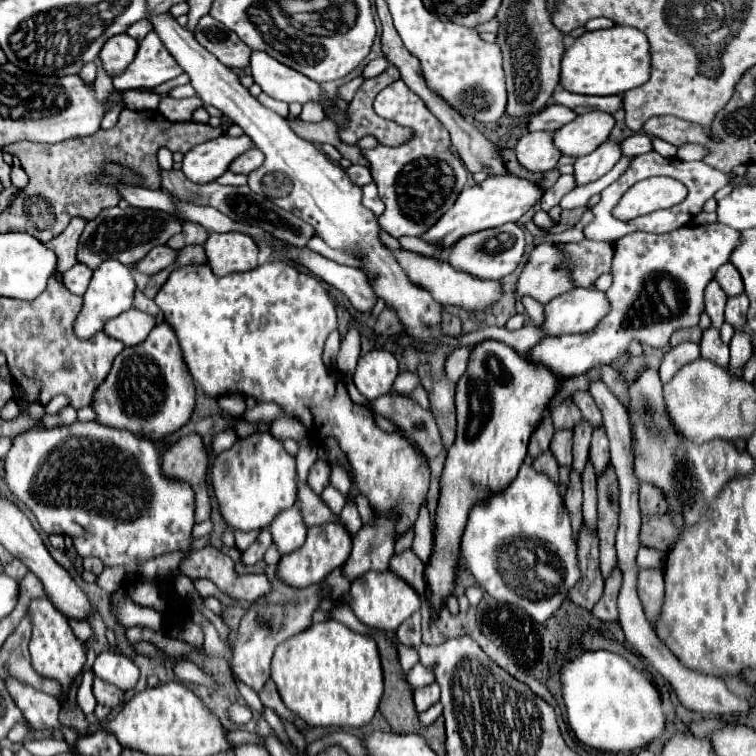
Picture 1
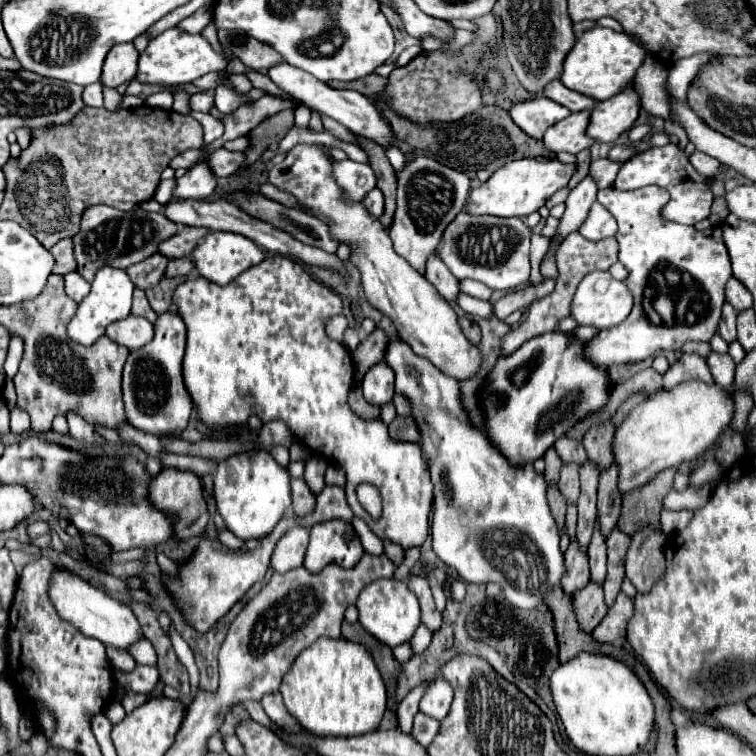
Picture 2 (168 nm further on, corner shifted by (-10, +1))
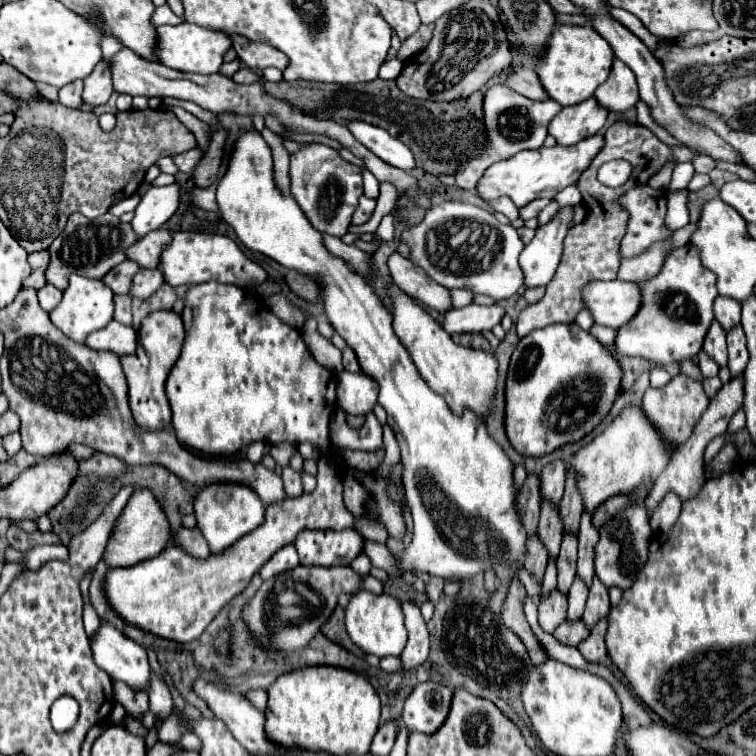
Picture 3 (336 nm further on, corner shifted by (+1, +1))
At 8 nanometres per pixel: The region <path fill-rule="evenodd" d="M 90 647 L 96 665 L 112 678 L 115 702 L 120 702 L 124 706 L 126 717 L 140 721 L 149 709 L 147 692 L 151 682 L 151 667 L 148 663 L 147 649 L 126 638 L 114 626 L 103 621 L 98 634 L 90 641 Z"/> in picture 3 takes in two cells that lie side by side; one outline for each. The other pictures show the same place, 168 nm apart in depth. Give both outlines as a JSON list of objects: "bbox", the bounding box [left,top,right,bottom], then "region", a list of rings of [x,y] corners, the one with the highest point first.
[{"bbox":[90,621,151,692],"region":[[[101,621],[98,634],[90,641],[90,647],[94,662],[101,670],[108,673],[112,681],[124,682],[134,691],[148,692],[149,683],[151,682],[151,667],[148,663],[148,654],[145,647],[126,638],[114,626],[103,621]]]},{"bbox":[113,681,149,721],"region":[[[113,681],[115,702],[122,704],[126,710],[126,717],[140,721],[140,718],[148,712],[149,695],[144,691],[134,691],[127,684]]]}]

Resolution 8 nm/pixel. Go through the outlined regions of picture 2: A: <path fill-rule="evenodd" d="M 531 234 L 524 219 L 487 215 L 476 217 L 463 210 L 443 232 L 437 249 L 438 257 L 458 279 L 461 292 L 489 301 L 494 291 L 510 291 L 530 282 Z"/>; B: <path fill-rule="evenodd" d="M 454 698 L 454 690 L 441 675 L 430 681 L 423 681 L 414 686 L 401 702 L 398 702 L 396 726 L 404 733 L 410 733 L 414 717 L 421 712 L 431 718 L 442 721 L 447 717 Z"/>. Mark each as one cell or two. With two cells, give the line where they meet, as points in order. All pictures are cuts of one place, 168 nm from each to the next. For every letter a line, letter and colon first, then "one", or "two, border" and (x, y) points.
A: two, border (458, 279), (464, 277), (477, 279), (493, 291)
B: two, border (431, 680), (420, 698), (418, 704), (420, 711)

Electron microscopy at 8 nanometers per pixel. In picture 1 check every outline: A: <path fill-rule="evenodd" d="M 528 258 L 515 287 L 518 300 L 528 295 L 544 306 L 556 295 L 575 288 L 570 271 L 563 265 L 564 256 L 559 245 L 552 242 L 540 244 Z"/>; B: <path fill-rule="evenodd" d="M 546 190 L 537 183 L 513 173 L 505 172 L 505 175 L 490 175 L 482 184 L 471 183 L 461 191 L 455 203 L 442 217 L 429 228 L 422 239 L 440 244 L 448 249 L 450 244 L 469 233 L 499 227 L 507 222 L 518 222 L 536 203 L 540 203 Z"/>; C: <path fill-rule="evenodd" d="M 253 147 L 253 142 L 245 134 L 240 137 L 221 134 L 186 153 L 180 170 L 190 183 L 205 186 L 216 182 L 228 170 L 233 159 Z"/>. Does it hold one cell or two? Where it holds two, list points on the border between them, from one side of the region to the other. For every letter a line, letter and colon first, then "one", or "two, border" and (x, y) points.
A: one
B: one
C: one

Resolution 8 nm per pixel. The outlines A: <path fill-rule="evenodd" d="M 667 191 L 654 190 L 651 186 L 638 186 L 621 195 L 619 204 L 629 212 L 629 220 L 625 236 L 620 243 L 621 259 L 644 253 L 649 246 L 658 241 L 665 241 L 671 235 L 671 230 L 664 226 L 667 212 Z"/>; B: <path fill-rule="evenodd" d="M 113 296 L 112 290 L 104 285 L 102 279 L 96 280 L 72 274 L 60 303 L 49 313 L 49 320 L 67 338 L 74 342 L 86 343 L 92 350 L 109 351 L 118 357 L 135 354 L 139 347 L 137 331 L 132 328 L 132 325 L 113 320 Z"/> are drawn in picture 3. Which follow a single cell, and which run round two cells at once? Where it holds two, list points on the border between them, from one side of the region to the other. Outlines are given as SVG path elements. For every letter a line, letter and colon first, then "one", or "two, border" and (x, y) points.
A: one
B: two, border (112, 318), (104, 327), (92, 331), (85, 338), (85, 342)

